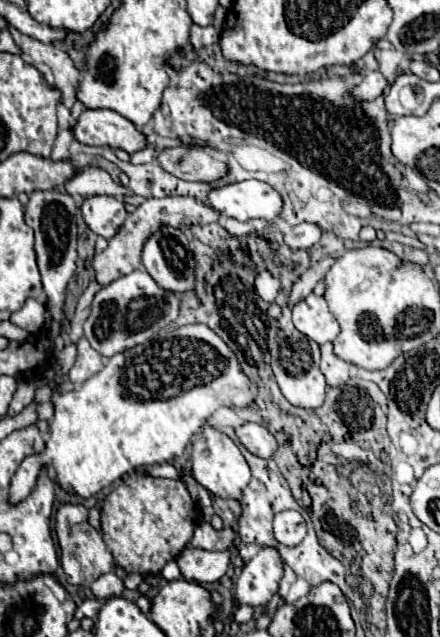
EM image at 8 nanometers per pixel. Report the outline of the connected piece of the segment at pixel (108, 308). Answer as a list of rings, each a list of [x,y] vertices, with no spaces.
[[[135,270],[113,280],[95,294],[91,302],[91,312],[85,320],[85,338],[99,354],[113,356],[155,338],[161,328],[177,318],[179,302],[181,300],[177,294],[167,294],[165,290],[159,290],[159,286],[155,286],[153,278],[147,272]]]

